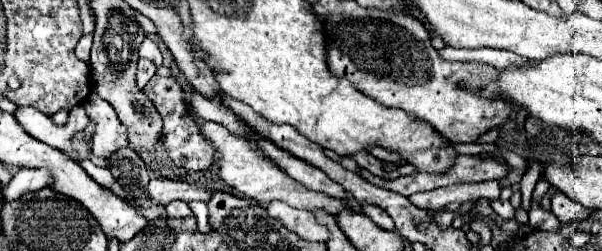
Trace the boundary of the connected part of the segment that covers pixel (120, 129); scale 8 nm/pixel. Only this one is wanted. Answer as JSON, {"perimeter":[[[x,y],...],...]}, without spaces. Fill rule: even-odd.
{"perimeter":[[[97,95],[87,97],[83,103],[91,121],[97,123],[93,137],[93,155],[109,159],[109,155],[127,145],[127,127],[117,119],[113,107]]]}

